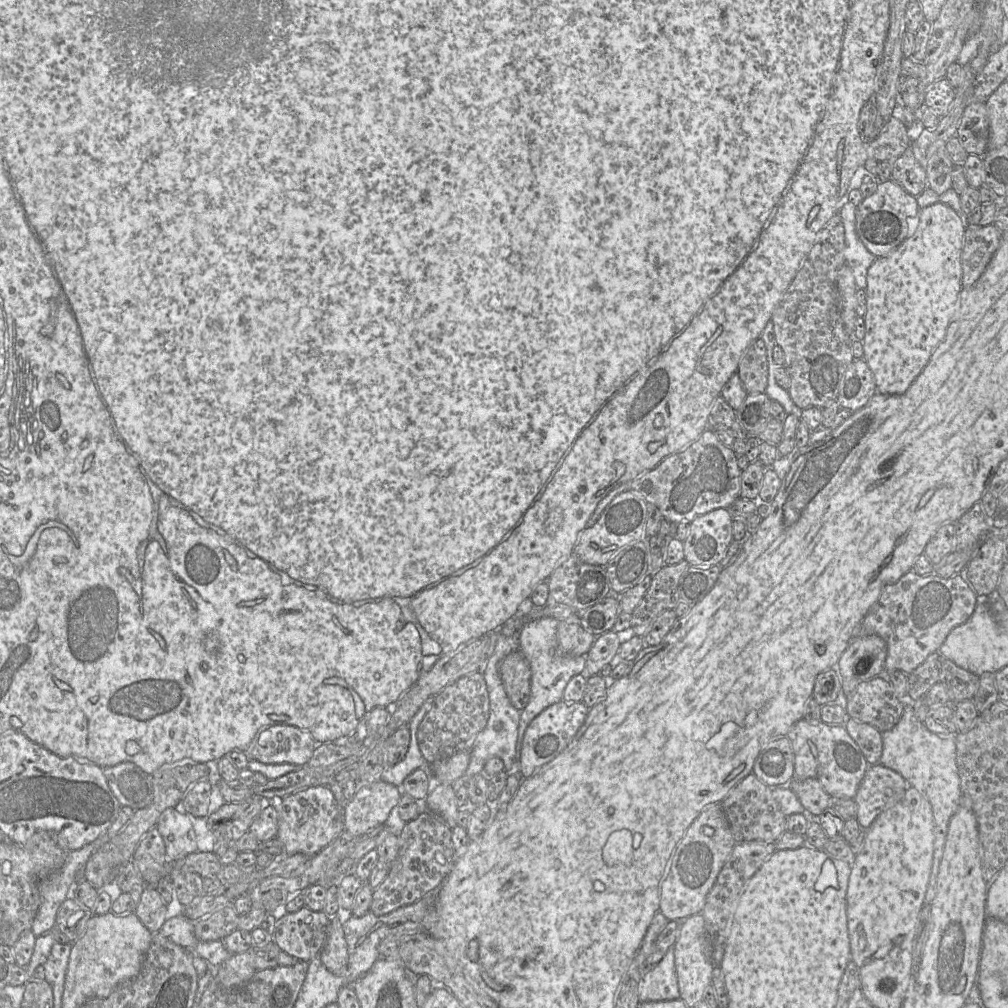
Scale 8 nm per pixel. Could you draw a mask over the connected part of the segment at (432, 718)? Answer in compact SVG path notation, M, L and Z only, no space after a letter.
M482 671L467 674L435 695L433 705L417 730L417 741L427 764L471 749L490 714L489 695Z

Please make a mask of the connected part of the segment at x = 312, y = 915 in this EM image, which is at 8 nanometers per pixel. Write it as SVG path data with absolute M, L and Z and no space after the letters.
M303 907L277 920L273 940L281 951L310 962L320 956L328 938L330 923L331 917L324 911Z

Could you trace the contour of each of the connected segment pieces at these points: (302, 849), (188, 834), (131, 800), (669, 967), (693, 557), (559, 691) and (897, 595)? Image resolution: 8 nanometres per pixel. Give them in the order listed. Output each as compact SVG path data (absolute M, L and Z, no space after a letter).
M315 786L285 796L276 803L278 832L276 838L287 854L301 853L312 857L326 848L344 831L343 808L328 786Z
M175 808L166 809L155 827L163 837L168 861L175 861L197 851L191 817Z
M122 762L103 769L107 783L122 806L133 810L146 807L152 801L152 775L131 762Z
M674 945L659 963L645 971L638 985L638 998L640 1003L680 999Z
M718 508L696 517L690 525L690 531L684 544L684 559L692 566L712 566L719 564L726 556L733 542L733 516L729 508Z
M552 617L538 618L527 623L519 632L519 651L527 659L531 668L531 692L528 704L520 714L516 747L517 768L514 772L520 773L521 744L528 725L544 709L563 700L563 693L570 679L581 674L586 667L585 656L569 656L561 651L557 639L559 622Z
M910 570L897 582L888 584L883 588L877 602L862 620L859 634L878 635L886 641L888 651L884 674L890 674L895 670L910 674L930 654L939 651L940 646L953 628L965 623L972 616L979 599L963 574L942 578L936 573L920 576Z

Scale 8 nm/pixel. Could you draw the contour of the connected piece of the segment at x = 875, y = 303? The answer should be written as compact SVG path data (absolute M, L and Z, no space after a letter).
M938 202L927 207L920 208L919 218L920 221L914 234L890 253L877 257L867 272L867 286L865 288L866 313L864 316L865 336L863 339L863 359L866 361L873 373L877 393L899 395L908 390L914 380L920 375L922 370L930 361L933 351L944 340L947 328L956 314L960 292L963 288L961 254L964 244L965 230L967 228L964 217L959 216L948 205Z

